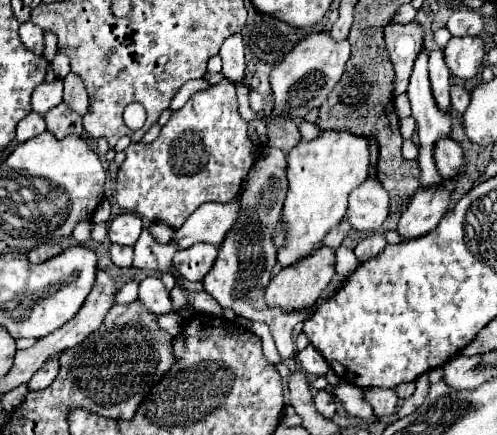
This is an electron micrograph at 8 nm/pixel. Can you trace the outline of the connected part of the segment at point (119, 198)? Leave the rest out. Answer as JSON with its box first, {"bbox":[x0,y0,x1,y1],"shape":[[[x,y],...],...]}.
{"bbox":[116,81,260,227],"shape":[[[222,81],[212,85],[206,91],[198,91],[190,97],[190,101],[172,113],[170,121],[162,127],[158,139],[148,145],[130,143],[126,149],[126,161],[120,165],[116,177],[116,203],[122,211],[136,213],[138,217],[156,223],[164,221],[170,227],[180,227],[192,211],[196,211],[202,203],[228,203],[232,201],[242,187],[244,177],[260,155],[260,147],[252,145],[246,137],[246,121],[238,113],[236,103],[236,85],[230,81]]]}

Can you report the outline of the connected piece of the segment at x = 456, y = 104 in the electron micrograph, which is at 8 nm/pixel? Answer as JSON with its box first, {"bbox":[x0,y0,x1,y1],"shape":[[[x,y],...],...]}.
{"bbox":[450,85,470,113],"shape":[[[450,85],[450,97],[452,97],[452,109],[464,113],[470,103],[470,91],[466,91],[462,85]]]}

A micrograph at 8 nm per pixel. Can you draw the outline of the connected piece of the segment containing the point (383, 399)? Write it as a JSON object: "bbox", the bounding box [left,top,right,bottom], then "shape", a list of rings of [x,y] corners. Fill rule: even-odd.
{"bbox":[362,389,398,417],"shape":[[[362,389],[362,397],[370,403],[376,417],[394,415],[398,409],[398,397],[392,389]]]}

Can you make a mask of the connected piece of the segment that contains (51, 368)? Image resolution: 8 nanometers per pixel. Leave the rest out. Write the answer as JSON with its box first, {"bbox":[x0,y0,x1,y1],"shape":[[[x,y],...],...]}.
{"bbox":[28,359,60,389],"shape":[[[56,359],[46,361],[46,363],[38,369],[38,373],[28,381],[28,389],[44,389],[44,387],[48,387],[48,385],[56,379],[58,369],[60,369],[60,365],[58,365]]]}

